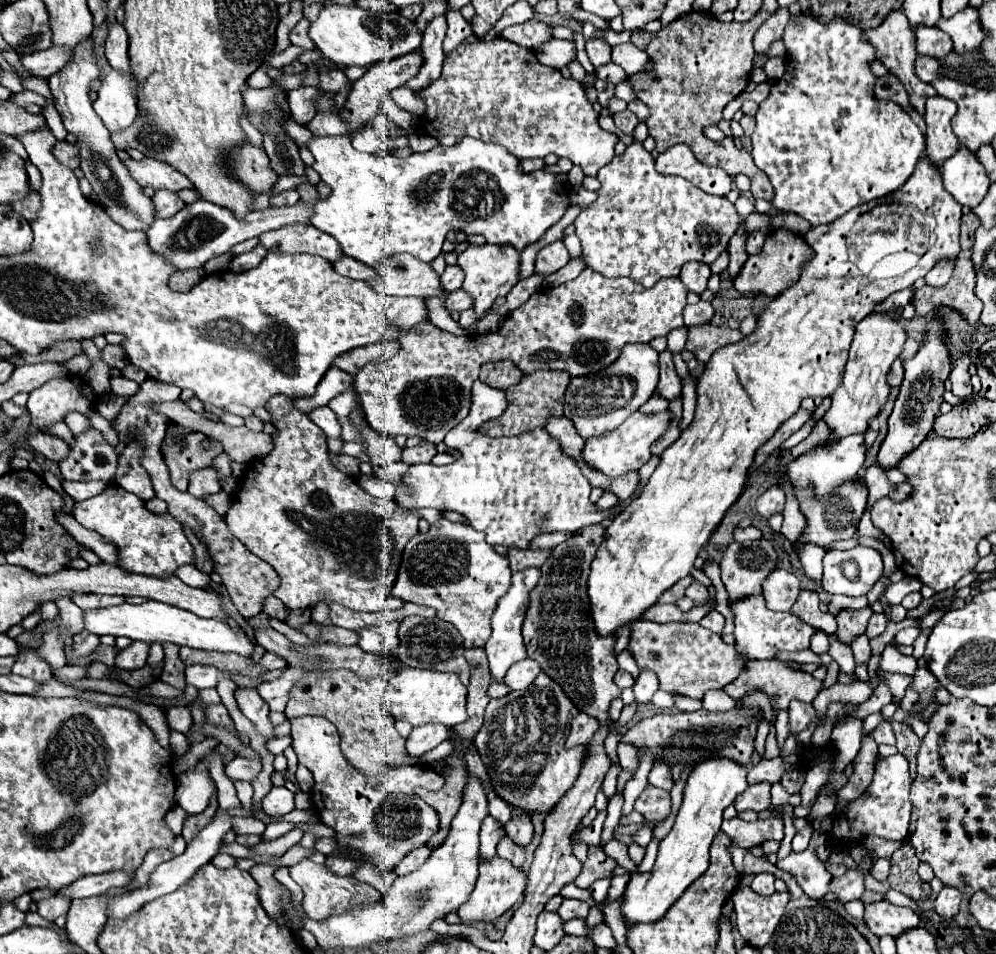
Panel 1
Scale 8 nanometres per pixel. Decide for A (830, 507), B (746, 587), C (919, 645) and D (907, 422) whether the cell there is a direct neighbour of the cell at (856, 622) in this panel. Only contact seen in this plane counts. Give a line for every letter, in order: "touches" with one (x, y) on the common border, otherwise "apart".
A: apart
B: apart
C: apart
D: apart

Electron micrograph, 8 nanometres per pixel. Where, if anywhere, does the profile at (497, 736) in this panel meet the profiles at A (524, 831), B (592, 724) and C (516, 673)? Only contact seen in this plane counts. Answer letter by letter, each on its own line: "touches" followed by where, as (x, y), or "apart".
A: touches (525, 811)
B: touches (569, 732)
C: touches (532, 683)

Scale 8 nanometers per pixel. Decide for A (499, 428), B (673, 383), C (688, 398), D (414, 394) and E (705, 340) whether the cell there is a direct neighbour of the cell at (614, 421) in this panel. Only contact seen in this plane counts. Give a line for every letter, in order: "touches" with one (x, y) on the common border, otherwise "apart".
A: touches (564, 395)
B: touches (658, 374)
C: apart
D: touches (613, 362)
E: apart

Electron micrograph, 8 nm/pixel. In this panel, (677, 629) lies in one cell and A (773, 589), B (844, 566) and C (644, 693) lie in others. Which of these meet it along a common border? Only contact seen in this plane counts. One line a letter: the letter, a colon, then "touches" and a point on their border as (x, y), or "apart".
A: apart
B: apart
C: touches (654, 672)

